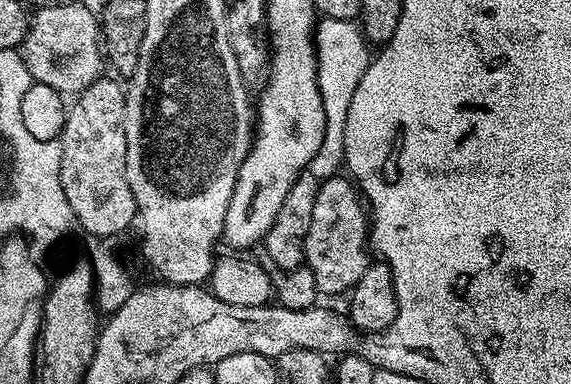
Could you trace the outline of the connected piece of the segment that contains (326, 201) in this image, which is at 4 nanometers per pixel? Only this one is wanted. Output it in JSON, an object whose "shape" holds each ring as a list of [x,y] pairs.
{"shape":[[[345,175],[328,176],[319,183],[316,206],[312,208],[312,226],[308,226],[306,235],[305,267],[316,274],[316,286],[325,297],[338,296],[341,292],[349,293],[356,282],[360,282],[370,263],[372,256],[368,251],[368,212],[363,197]]]}

